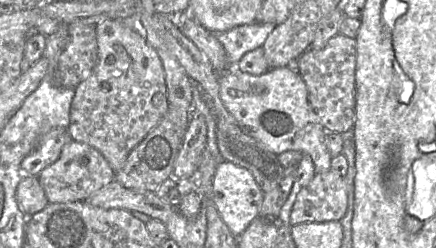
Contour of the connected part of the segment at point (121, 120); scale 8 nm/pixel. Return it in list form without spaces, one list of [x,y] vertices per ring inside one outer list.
[[[106,19],[96,24],[96,38],[98,44],[97,64],[91,75],[82,81],[75,89],[75,94],[70,107],[70,121],[67,130],[73,141],[85,143],[97,149],[107,160],[112,170],[116,173],[124,166],[131,150],[145,138],[145,136],[165,115],[168,109],[168,92],[162,61],[156,50],[147,43],[146,39],[138,31],[126,26],[119,20]]]

